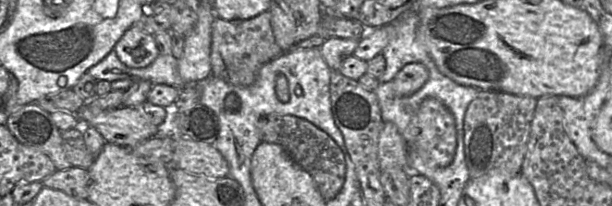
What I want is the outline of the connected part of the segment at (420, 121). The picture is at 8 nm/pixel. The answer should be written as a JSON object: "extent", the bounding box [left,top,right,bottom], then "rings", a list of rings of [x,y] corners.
{"extent":[403,97,457,167],"rings":[[[427,97],[420,104],[408,127],[403,132],[408,150],[415,150],[429,167],[446,167],[454,159],[457,147],[455,118],[437,98]]]}

